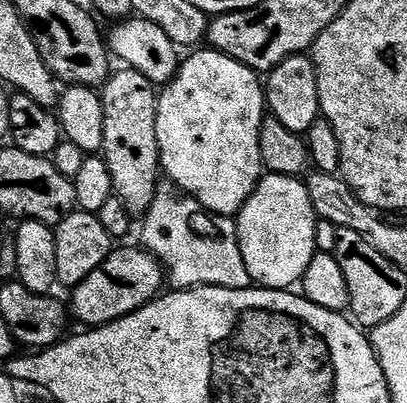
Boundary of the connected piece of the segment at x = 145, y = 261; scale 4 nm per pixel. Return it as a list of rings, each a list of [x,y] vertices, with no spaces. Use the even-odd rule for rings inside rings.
[[[119,245],[112,249],[109,257],[105,257],[105,261],[101,261],[101,265],[97,265],[97,269],[93,269],[93,273],[89,273],[89,277],[85,277],[85,281],[81,281],[70,292],[70,314],[74,318],[76,315],[88,328],[104,327],[107,323],[117,321],[141,309],[164,290],[163,264],[142,246],[123,246],[127,245]]]

